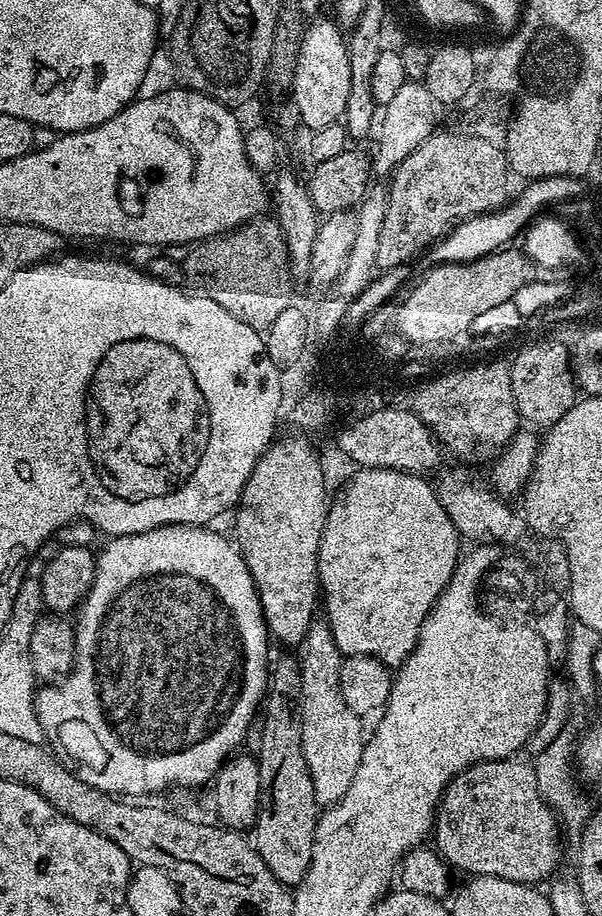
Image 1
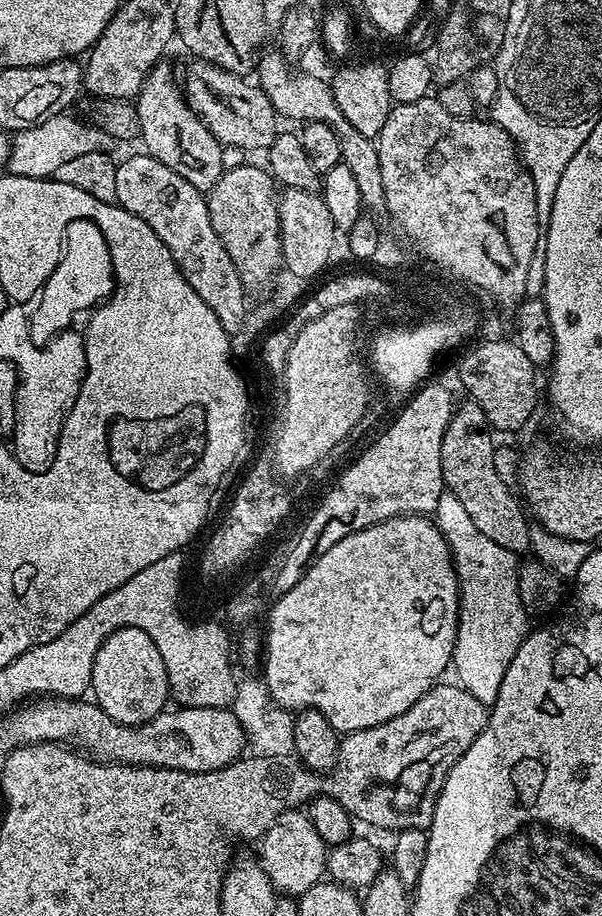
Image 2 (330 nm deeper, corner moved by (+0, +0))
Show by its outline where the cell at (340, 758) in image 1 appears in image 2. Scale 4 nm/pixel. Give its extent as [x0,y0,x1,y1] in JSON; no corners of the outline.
[258,811,329,898]

